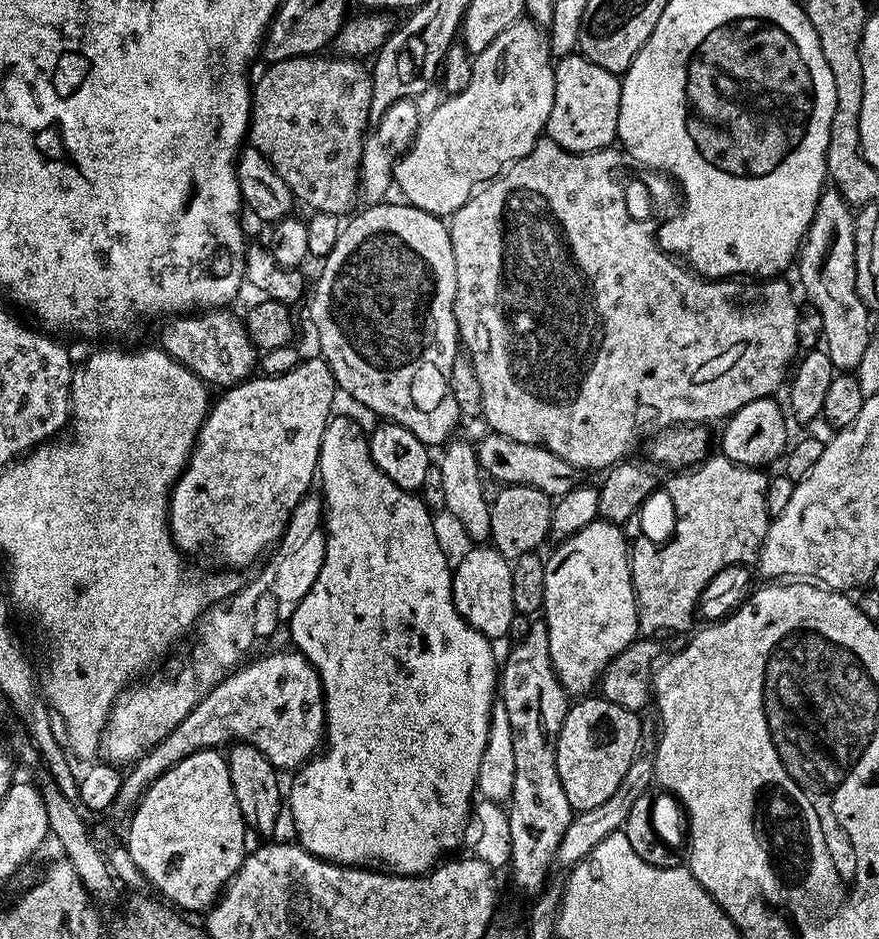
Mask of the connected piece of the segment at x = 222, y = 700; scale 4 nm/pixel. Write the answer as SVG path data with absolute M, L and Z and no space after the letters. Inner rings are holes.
M289 650L272 652L247 664L229 671L158 746L124 772L122 790L116 799L119 807L135 809L150 785L162 778L170 766L202 748L219 749L219 744L227 745L233 738L262 750L277 770L299 770L317 755L325 739L324 691L311 662L301 652Z

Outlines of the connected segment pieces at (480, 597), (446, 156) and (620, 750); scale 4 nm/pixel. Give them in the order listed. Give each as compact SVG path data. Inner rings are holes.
M472 546L460 561L455 561L452 570L452 597L458 614L462 614L478 634L493 642L499 642L511 630L512 623L518 620L511 582L512 567L497 548Z
M521 18L513 22L486 50L475 53L470 86L457 96L444 98L434 114L425 118L417 138L404 156L397 160L395 187L407 203L441 218L451 217L481 186L495 180L505 168L526 158L548 127L550 106L554 106L554 57L548 47L545 29L534 21Z
M580 698L569 707L566 718L562 722L562 730L556 739L556 761L558 762L558 778L562 782L562 790L566 790L566 798L570 802L573 813L583 814L586 810L594 810L594 806L602 806L606 798L613 797L626 778L626 770L630 770L632 759L638 754L636 748L642 741L642 720L637 713L626 710L622 706L614 706L614 702L603 698Z

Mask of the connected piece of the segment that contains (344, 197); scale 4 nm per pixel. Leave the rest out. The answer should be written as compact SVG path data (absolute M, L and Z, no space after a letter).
M295 56L273 60L267 65L268 69L252 88L252 118L247 139L251 147L268 157L300 204L309 204L312 212L340 216L357 207L355 204L361 191L360 162L370 128L368 120L372 116L372 74L365 65L364 68L360 65L363 63L359 59L329 56Z

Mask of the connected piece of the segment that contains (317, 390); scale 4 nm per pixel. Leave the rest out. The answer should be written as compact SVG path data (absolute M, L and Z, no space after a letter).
M313 354L309 360L302 361L297 368L292 368L289 372L282 373L281 376L259 376L243 380L240 384L231 385L225 391L228 393L217 404L215 401L209 407L208 417L205 418L200 433L196 435L196 444L192 448L192 457L188 459L188 465L184 467L184 473L172 485L172 494L168 501L168 528L172 532L172 540L177 548L189 557L209 556L210 559L217 560L220 563L217 565L227 566L232 570L241 570L240 568L246 567L247 564L254 563L256 556L262 555L264 551L267 553L269 549L280 543L280 538L286 530L292 511L298 506L298 502L302 502L304 496L309 495L311 488L308 487L314 484L317 479L322 438L328 421L334 415L332 403L335 402L336 396L338 397L334 374L330 370L328 363L325 362L324 357L319 354Z

